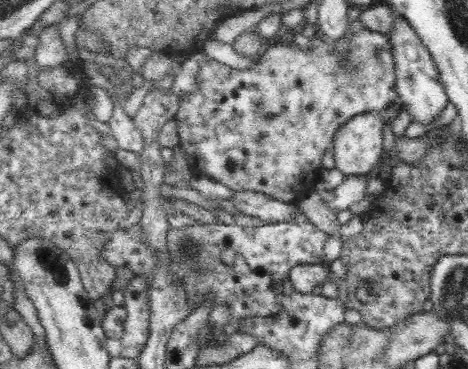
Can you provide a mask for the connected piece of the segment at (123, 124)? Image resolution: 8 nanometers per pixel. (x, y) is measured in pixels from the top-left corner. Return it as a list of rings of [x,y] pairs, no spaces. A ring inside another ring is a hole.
[[[119,99],[113,101],[113,107],[113,116],[109,120],[110,134],[117,140],[119,148],[139,154],[144,144],[139,128],[133,123],[133,118],[126,115]]]

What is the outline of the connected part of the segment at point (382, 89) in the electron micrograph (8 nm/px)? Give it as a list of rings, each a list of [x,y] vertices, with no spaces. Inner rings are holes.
[[[362,28],[360,32],[352,34],[352,38],[348,38],[348,52],[346,52],[346,72],[348,78],[336,78],[332,76],[324,76],[324,84],[320,90],[320,76],[312,74],[312,62],[316,62],[314,58],[322,52],[322,32],[311,40],[310,50],[300,50],[296,44],[292,46],[284,46],[284,44],[273,44],[268,42],[260,56],[254,60],[253,65],[248,69],[236,69],[228,67],[226,72],[226,64],[222,64],[212,57],[204,59],[199,64],[199,71],[197,72],[197,87],[195,91],[186,93],[180,99],[180,108],[175,115],[175,122],[177,132],[179,133],[179,144],[184,149],[186,157],[188,157],[188,164],[192,170],[204,172],[207,177],[217,180],[231,188],[233,191],[237,190],[254,190],[256,192],[263,192],[266,196],[274,198],[279,201],[287,202],[288,204],[296,204],[309,190],[313,189],[314,184],[318,181],[319,172],[322,169],[322,156],[326,154],[326,150],[333,148],[333,140],[336,131],[346,122],[351,121],[352,118],[359,117],[363,113],[378,113],[388,109],[393,102],[399,100],[397,90],[395,87],[395,70],[393,65],[393,56],[389,46],[389,37],[384,33],[370,31],[370,29]]]

